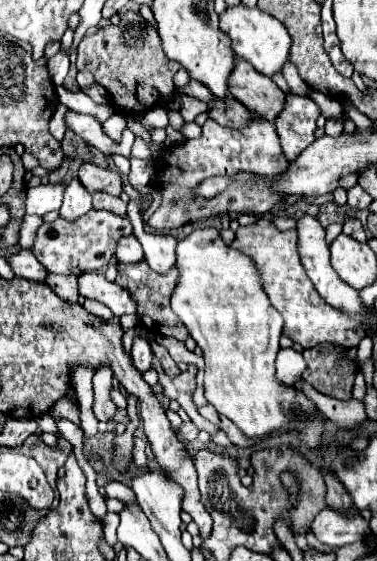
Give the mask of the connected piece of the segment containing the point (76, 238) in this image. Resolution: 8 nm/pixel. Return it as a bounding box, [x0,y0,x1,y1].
[31,208,133,274]

